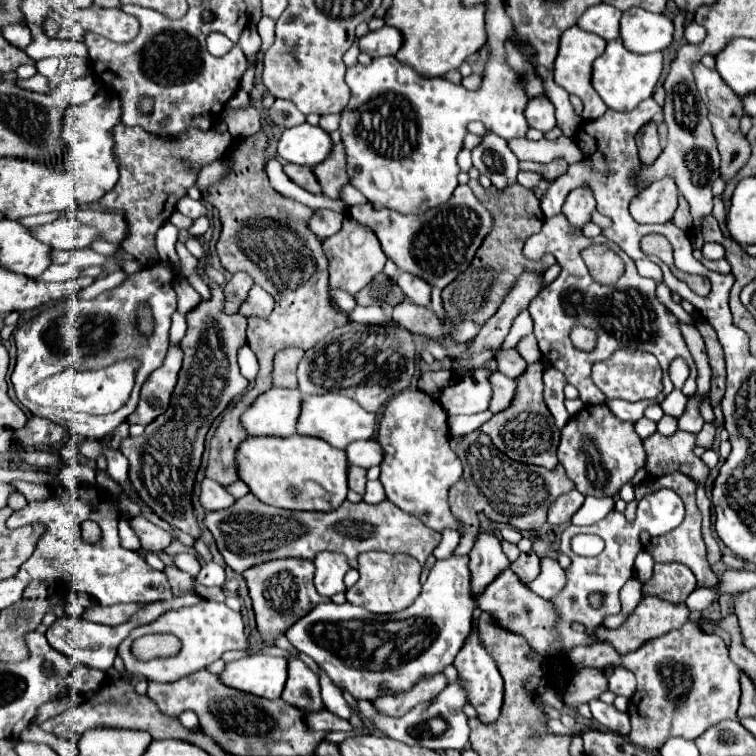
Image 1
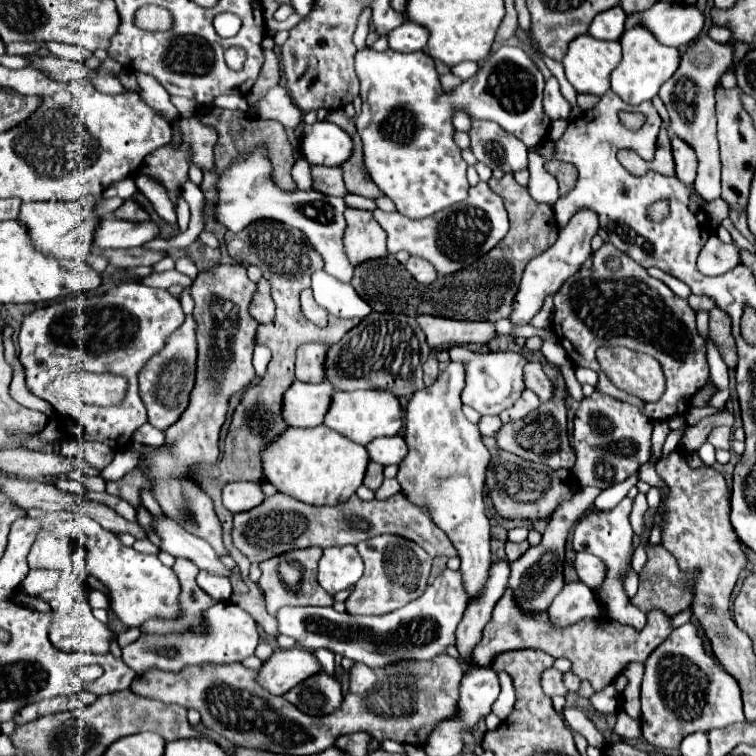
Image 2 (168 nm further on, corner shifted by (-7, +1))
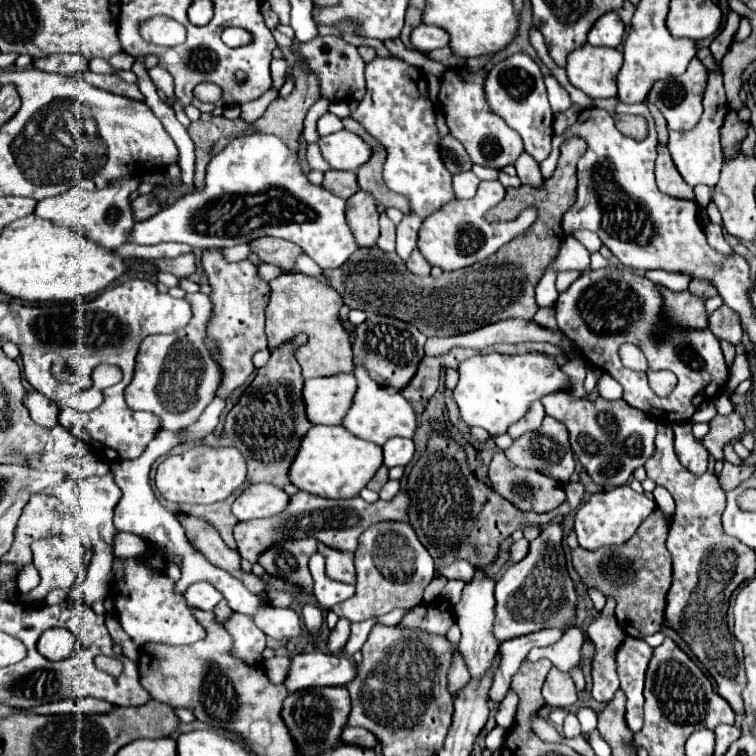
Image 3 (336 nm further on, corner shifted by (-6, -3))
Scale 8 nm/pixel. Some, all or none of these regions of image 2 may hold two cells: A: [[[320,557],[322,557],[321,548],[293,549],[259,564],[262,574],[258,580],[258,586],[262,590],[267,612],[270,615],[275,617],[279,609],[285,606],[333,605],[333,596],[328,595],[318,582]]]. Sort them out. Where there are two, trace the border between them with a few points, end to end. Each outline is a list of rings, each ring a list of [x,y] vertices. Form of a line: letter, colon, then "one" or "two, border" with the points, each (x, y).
A: one

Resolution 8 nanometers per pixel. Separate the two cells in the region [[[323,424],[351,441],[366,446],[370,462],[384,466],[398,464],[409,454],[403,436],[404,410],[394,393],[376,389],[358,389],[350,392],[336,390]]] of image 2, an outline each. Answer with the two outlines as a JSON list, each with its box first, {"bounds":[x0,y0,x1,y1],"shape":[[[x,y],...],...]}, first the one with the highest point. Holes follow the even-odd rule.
[{"bounds":[323,389,404,446],"shape":[[[358,389],[350,392],[336,390],[323,424],[355,443],[367,446],[377,437],[403,433],[404,410],[401,408],[399,398],[391,392],[376,389]]]},{"bounds":[367,433,409,466],"shape":[[[403,433],[395,436],[377,437],[367,446],[370,462],[388,466],[398,464],[409,454],[409,448]]]}]

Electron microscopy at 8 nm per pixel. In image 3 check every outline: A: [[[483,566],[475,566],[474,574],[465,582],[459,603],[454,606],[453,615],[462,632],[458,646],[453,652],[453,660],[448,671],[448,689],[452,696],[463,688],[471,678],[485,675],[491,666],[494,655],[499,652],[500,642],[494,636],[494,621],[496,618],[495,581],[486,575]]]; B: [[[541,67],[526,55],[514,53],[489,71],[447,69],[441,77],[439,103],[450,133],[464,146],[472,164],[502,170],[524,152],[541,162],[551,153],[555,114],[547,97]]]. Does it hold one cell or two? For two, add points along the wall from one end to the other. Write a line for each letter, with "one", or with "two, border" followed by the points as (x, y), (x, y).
A: two, border (456, 646), (464, 657), (471, 677)
B: two, border (487, 71), (482, 81), (482, 95), (486, 106), (519, 136), (525, 151)

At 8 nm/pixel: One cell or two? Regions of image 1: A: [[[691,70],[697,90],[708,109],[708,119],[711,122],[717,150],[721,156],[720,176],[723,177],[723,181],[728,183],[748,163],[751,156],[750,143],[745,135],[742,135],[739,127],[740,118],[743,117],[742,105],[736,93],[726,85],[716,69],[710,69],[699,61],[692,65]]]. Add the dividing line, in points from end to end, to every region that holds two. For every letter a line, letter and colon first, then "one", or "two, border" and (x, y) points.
A: one

